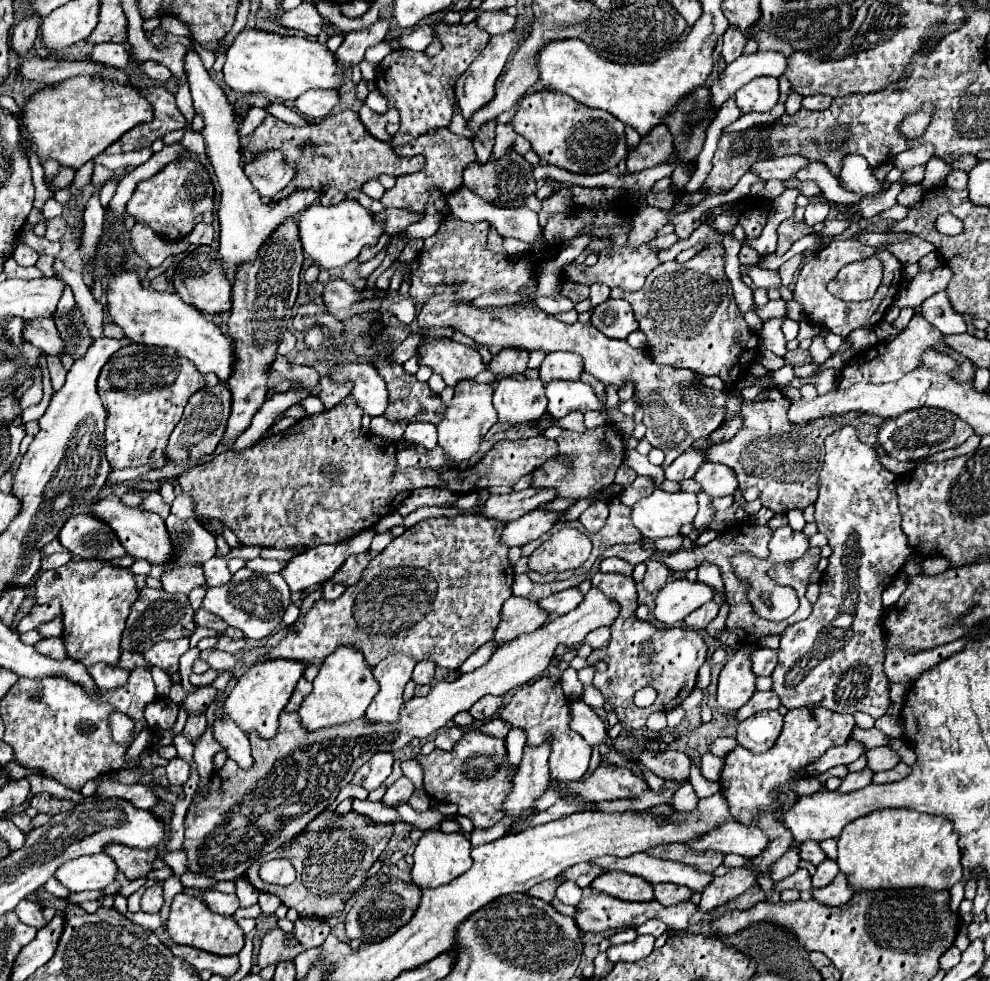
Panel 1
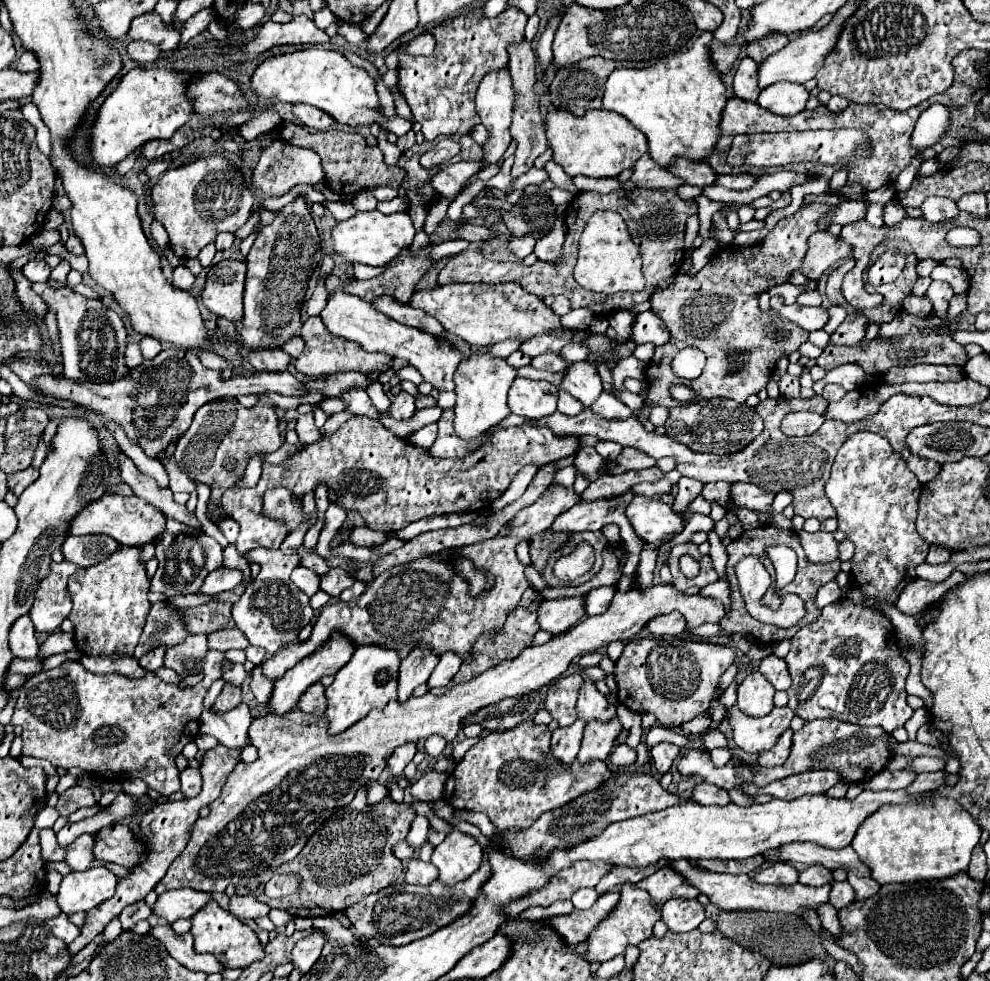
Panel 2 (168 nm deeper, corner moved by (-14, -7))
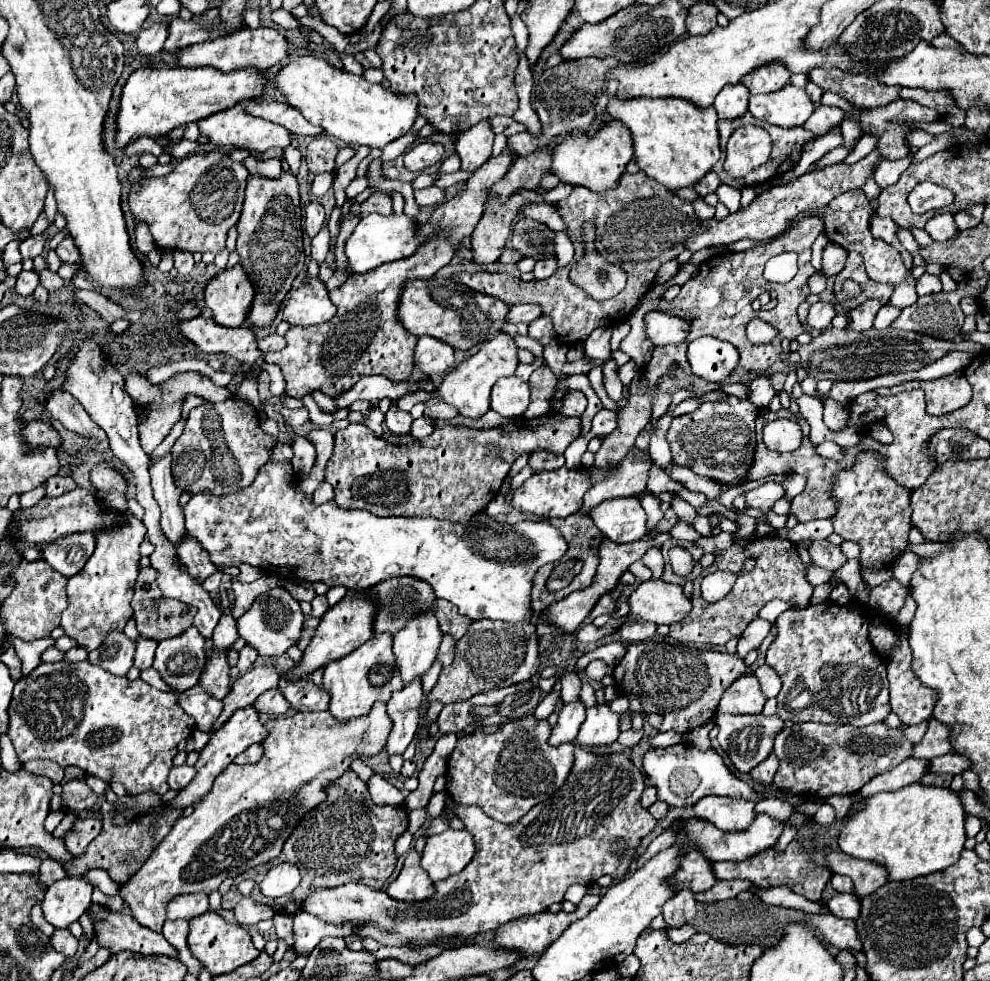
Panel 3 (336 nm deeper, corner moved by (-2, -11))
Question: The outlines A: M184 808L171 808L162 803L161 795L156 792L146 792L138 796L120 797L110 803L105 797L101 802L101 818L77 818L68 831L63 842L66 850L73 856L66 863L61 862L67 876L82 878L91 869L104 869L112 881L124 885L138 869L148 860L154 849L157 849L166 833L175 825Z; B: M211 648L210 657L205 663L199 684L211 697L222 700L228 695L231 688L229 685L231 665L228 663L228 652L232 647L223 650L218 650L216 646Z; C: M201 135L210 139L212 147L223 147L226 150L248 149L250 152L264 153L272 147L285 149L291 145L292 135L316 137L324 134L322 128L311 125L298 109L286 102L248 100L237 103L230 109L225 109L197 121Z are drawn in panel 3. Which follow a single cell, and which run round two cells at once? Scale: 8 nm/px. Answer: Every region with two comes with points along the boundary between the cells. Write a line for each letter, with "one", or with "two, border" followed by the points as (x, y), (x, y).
A: two, border (101, 818), (101, 829), (95, 839), (85, 847), (83, 852), (73, 856)
B: one
C: two, border (242, 103), (242, 108), (246, 112), (280, 124), (292, 134)

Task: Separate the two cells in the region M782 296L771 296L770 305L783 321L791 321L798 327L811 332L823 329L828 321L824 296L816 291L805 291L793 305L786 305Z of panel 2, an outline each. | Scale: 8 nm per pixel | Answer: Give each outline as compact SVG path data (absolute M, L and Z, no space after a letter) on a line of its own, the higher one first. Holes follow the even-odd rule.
M805 291L805 293L800 294L797 297L797 302L798 304L802 305L802 306L812 306L812 307L820 307L822 305L824 305L825 301L824 301L824 296L821 295L820 293L816 292L816 291Z
M771 296L770 305L783 321L791 321L798 327L811 332L823 329L828 321L827 307L825 305L818 307L802 306L798 303L786 305L782 296Z

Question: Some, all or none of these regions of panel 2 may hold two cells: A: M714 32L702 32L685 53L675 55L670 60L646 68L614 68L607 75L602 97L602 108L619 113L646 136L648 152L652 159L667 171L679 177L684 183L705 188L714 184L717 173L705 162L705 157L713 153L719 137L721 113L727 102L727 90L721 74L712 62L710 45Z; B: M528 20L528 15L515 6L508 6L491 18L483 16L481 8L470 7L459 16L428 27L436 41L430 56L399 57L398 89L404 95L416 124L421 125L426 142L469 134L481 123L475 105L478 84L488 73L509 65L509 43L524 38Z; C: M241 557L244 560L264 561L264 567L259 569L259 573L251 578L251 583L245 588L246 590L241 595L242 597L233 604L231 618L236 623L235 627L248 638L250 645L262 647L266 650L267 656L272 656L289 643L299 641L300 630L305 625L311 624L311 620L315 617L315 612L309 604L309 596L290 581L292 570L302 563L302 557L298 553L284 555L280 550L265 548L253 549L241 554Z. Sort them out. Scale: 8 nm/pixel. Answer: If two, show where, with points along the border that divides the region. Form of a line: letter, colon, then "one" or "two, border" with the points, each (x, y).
A: two, border (704, 160), (689, 160), (683, 156), (678, 156), (666, 169)
B: one
C: one

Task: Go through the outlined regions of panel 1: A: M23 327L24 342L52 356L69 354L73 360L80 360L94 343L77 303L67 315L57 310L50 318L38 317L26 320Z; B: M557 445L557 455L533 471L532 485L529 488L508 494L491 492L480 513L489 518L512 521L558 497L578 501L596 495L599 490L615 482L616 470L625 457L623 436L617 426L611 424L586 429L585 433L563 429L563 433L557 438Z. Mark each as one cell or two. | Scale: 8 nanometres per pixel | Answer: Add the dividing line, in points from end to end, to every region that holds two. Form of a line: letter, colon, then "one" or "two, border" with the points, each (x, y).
A: two, border (52, 317), (55, 328), (64, 343), (60, 350), (61, 354)
B: two, border (532, 485), (552, 486), (559, 496)

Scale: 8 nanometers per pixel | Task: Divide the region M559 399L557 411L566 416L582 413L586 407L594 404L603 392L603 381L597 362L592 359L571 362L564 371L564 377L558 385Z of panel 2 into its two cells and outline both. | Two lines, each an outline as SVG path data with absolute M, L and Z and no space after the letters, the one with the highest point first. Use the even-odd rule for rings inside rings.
M592 359L571 362L567 365L557 389L577 397L586 407L594 404L603 392L603 381L597 362L593 362Z
M559 391L557 411L560 411L560 413L563 413L566 416L575 416L582 413L585 408L586 406L584 406L577 397L570 396L566 392Z

